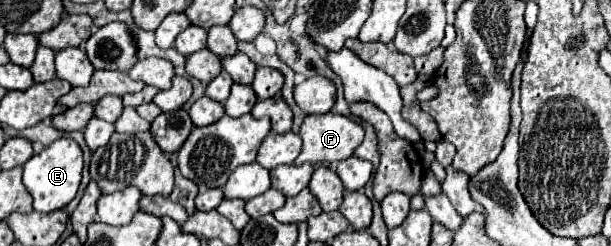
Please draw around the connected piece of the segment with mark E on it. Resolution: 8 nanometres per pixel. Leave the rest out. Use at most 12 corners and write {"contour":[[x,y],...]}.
{"contour":[[58,138],[24,164],[34,210],[64,208],[82,180],[82,150]]}

